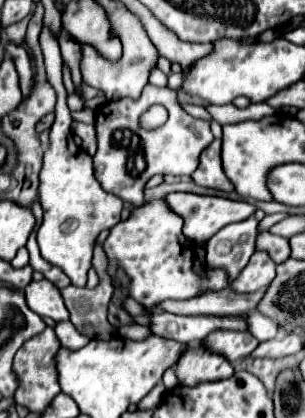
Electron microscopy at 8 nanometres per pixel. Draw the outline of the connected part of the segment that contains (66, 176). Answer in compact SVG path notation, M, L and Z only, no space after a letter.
M43 26L39 40L44 56L47 79L57 92L57 108L55 108L55 122L51 126L51 146L43 156L43 170L39 174L39 182L41 182L39 184L39 202L41 202L41 208L43 208L43 224L37 232L37 242L39 242L39 248L41 248L41 256L49 264L59 266L71 278L73 286L85 286L87 272L91 268L93 242L95 242L95 238L99 236L101 230L113 228L113 220L121 220L123 202L117 196L113 196L113 194L109 194L101 188L99 180L93 174L93 158L73 142L71 110L67 108L67 90L65 90L62 80L63 61L57 38L48 27Z

